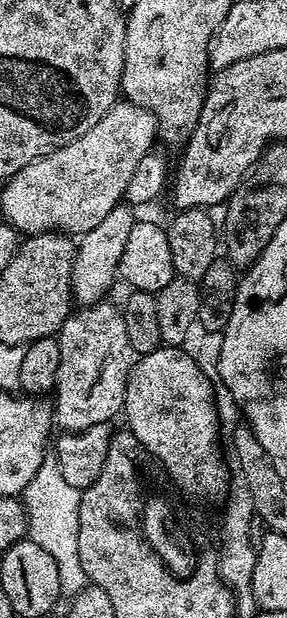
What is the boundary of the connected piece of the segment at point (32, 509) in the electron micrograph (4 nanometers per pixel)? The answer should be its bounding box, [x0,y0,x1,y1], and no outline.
[23,462,87,598]

